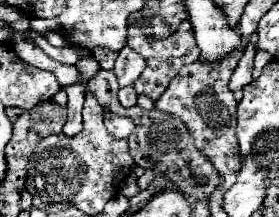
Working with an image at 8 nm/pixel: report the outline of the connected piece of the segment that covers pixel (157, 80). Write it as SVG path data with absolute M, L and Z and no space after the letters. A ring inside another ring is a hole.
M140 19L140 21L134 21L128 25L128 47L134 49L136 53L140 53L148 65L144 69L144 73L136 79L134 83L134 89L142 95L148 95L152 101L156 101L168 87L168 83L178 75L178 71L192 63L192 61L198 61L200 57L200 49L196 47L196 41L194 41L194 31L192 31L192 25L190 21L182 21L180 27L170 35L170 37L164 37L164 39L150 39L144 29L150 25L150 19Z

